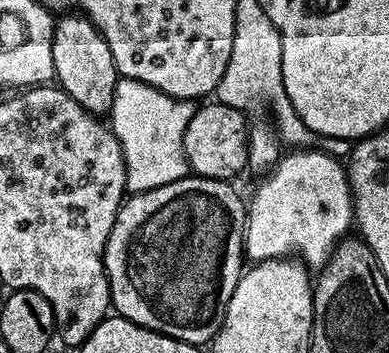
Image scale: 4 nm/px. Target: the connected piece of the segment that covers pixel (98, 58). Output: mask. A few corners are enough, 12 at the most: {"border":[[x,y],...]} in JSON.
{"border":[[86,16],[54,22],[54,80],[87,112],[111,112],[109,43]]}

